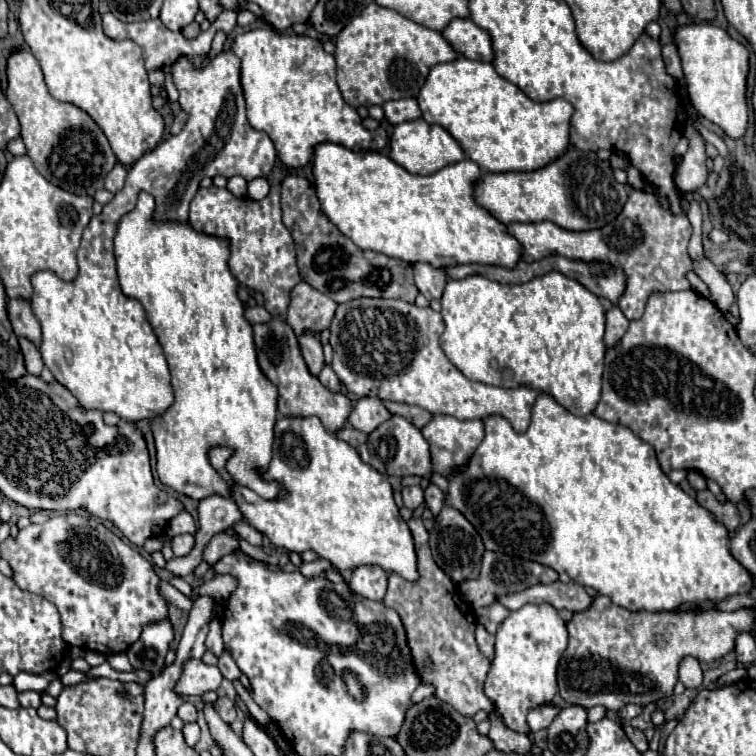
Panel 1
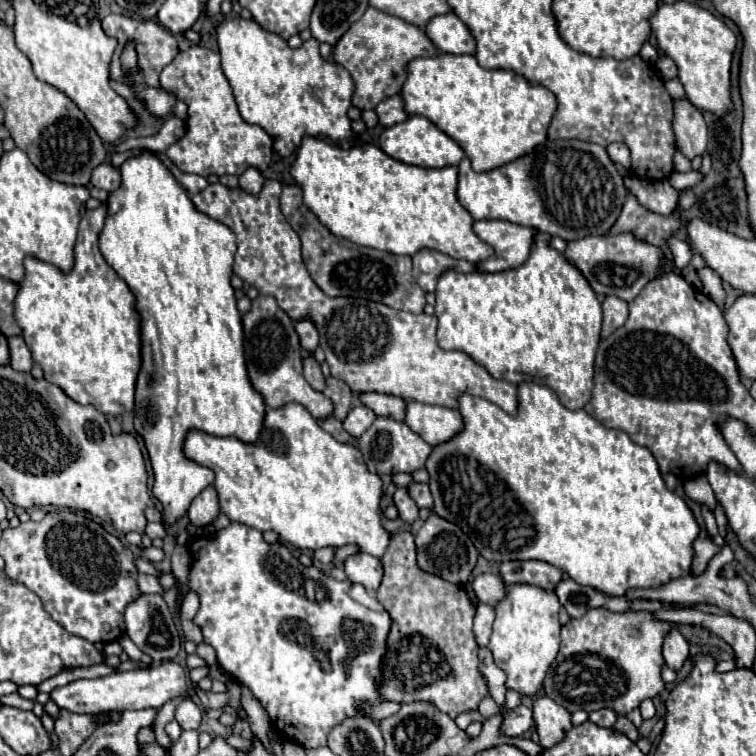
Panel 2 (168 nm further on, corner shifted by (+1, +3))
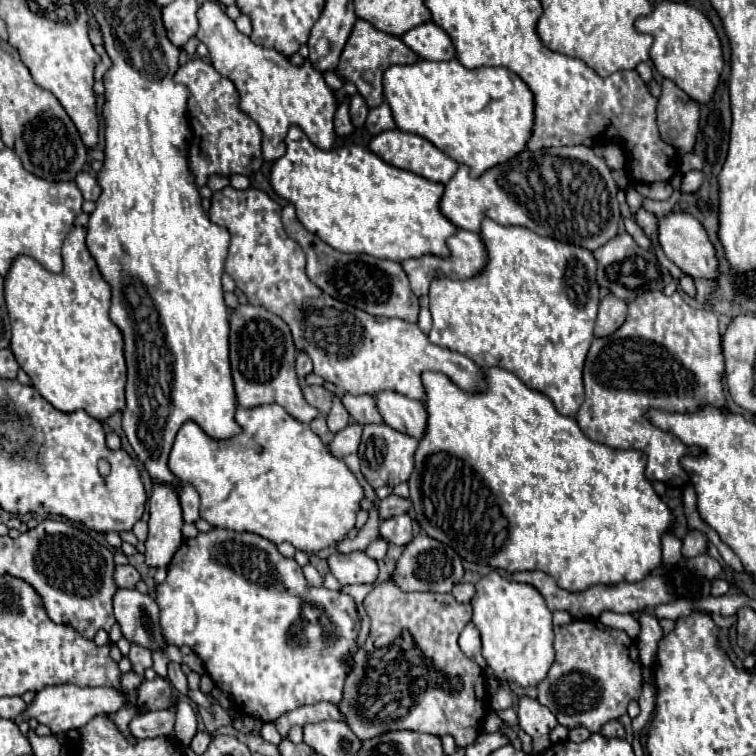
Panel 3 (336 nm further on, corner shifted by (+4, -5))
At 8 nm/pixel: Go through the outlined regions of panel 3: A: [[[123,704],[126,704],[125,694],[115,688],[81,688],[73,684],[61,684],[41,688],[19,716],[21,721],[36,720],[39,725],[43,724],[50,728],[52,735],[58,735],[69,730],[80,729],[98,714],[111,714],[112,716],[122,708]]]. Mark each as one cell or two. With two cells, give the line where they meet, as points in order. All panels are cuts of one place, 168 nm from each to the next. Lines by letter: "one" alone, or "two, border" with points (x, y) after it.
A: one

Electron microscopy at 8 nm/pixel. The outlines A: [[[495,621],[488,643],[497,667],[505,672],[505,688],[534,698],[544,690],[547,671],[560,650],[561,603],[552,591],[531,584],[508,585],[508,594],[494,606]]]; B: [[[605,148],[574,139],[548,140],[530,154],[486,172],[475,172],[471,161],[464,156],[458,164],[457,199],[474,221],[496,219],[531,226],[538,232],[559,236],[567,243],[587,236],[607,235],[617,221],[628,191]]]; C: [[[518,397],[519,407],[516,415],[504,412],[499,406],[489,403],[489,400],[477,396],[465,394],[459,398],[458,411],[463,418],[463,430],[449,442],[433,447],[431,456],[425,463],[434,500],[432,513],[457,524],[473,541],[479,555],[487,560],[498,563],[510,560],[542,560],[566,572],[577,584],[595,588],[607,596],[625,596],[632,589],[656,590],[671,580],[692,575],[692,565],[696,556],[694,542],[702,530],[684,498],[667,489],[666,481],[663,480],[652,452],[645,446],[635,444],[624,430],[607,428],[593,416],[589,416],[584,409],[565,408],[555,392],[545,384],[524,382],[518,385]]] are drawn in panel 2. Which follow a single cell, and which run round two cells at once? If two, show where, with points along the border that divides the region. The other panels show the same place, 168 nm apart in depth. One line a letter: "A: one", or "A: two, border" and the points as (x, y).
A: one
B: one
C: one

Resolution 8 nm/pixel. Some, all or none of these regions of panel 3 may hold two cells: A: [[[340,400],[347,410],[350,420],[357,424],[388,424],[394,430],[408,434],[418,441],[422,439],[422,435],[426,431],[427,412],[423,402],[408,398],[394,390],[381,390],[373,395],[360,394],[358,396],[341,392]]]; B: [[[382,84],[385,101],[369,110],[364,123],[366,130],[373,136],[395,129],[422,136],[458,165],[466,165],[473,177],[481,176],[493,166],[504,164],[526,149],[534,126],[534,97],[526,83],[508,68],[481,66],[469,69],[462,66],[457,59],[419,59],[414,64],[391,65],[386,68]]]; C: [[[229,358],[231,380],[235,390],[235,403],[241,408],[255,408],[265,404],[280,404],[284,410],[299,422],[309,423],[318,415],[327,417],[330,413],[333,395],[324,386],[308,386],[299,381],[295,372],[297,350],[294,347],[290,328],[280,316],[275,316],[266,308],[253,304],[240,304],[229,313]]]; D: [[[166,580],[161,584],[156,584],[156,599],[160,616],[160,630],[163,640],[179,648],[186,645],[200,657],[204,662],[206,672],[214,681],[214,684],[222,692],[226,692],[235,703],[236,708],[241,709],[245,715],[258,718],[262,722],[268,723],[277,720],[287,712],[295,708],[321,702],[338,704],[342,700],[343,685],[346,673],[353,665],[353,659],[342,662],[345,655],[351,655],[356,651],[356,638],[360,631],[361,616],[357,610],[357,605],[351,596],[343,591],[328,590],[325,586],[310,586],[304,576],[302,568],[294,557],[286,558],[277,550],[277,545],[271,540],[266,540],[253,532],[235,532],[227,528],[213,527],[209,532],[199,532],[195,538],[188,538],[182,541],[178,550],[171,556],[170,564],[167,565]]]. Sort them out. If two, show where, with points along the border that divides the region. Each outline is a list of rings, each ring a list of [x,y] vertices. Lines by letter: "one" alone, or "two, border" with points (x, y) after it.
A: two, border (373, 395), (377, 412), (383, 422)
B: two, border (385, 100), (391, 114), (397, 128)
C: two, border (302, 385), (304, 399), (319, 414)
D: one

